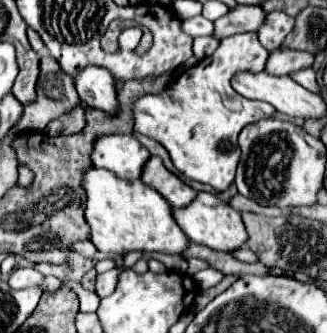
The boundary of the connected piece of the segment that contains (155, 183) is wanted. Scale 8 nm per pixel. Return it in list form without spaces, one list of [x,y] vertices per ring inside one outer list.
[[[151,157],[149,165],[145,165],[145,171],[141,175],[141,181],[153,189],[157,189],[175,209],[187,207],[195,197],[197,191],[189,185],[185,185],[177,175],[173,175],[159,157]]]

